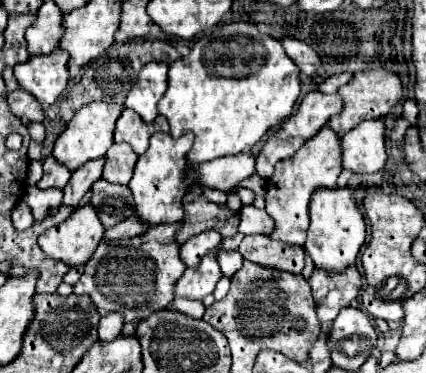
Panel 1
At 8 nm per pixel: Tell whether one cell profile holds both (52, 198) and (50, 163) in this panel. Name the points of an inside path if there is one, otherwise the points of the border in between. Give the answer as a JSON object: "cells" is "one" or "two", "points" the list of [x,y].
{"cells":"two","points":[[37,185],[38,188],[41,189],[63,189]]}

